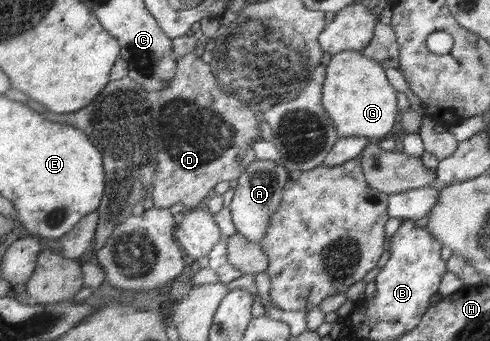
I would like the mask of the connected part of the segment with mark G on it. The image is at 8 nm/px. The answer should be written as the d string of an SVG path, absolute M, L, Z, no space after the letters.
M346 50L340 54L331 55L330 62L326 65L328 73L326 80L326 111L337 127L338 137L382 137L394 127L398 119L398 107L396 107L396 89L386 81L384 69L380 67L378 60L370 59L362 52Z

